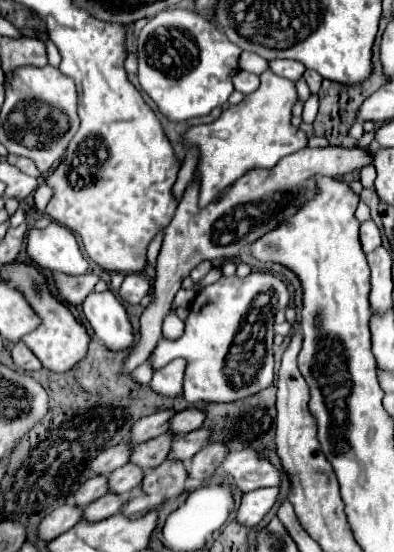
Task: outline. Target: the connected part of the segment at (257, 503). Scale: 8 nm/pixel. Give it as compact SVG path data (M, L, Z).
M278 487L256 489L250 493L244 493L236 521L246 527L256 527L262 521L262 517L274 507L274 503L278 501L278 495L280 495Z

